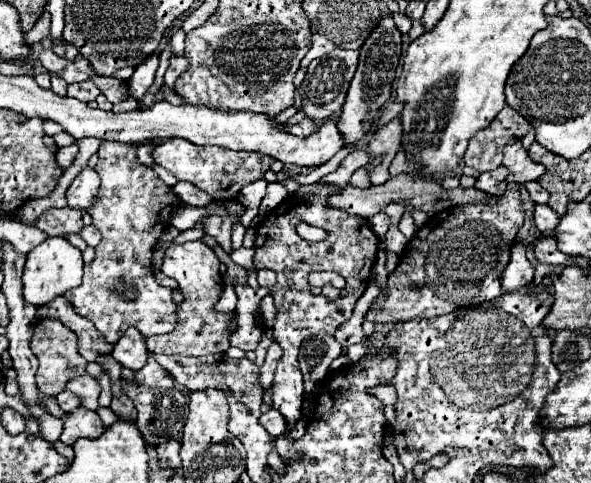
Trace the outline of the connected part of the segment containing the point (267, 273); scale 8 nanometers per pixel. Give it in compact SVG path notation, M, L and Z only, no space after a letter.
M258 270L256 272L258 274L258 284L262 286L262 288L268 288L268 290L272 290L274 288L274 284L276 284L276 272L272 272L272 270Z

